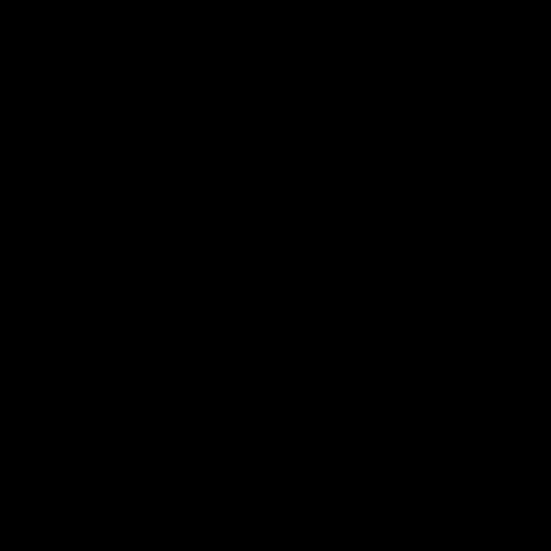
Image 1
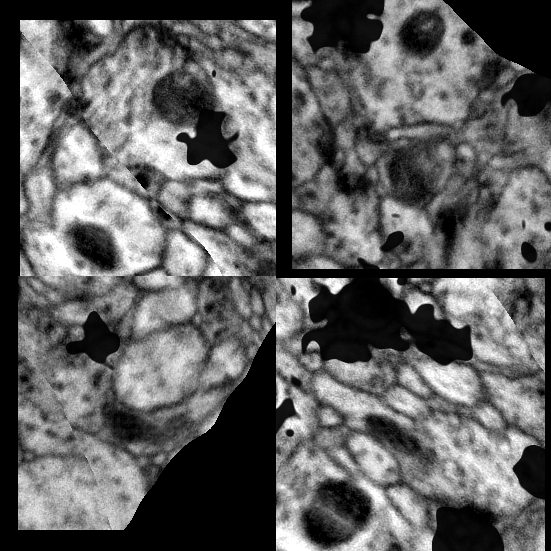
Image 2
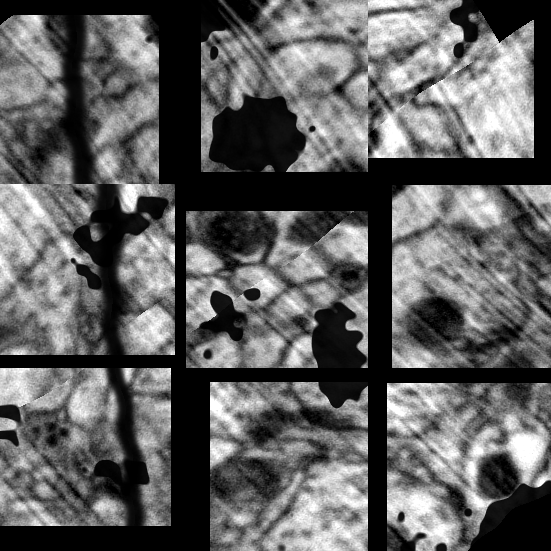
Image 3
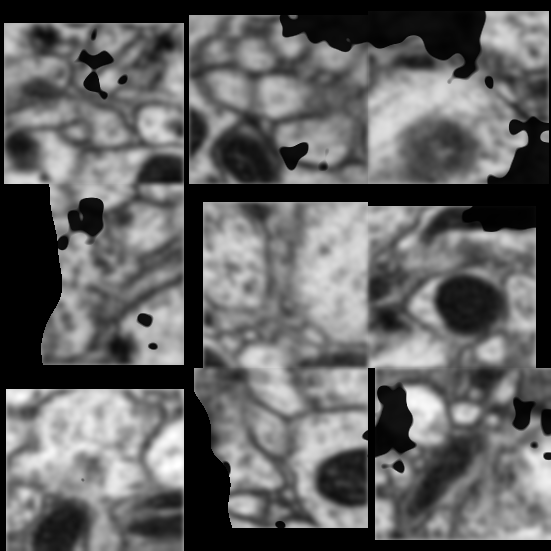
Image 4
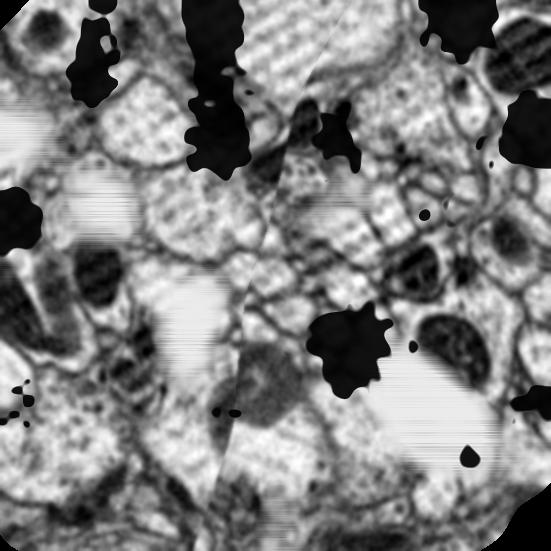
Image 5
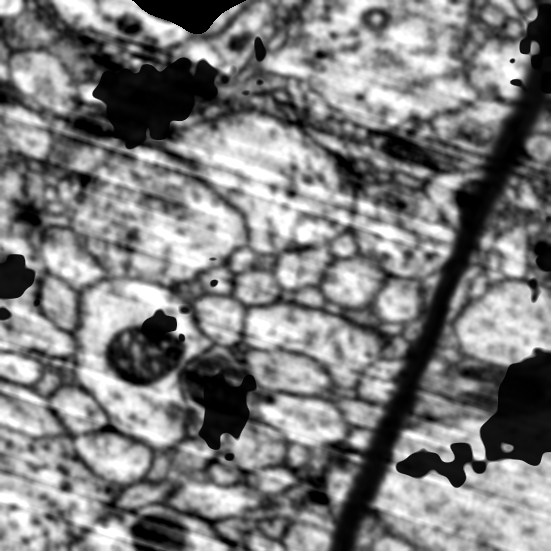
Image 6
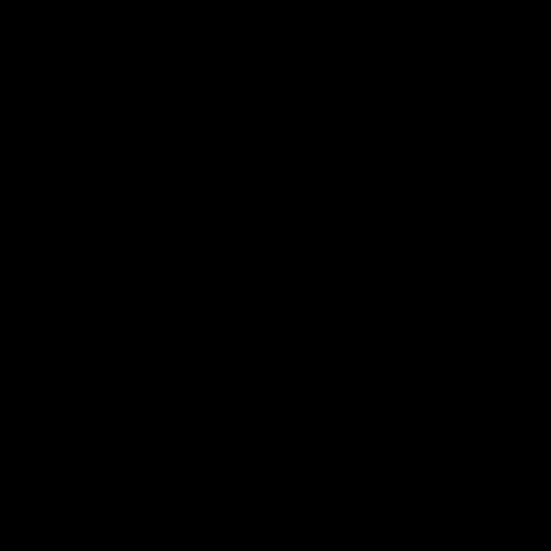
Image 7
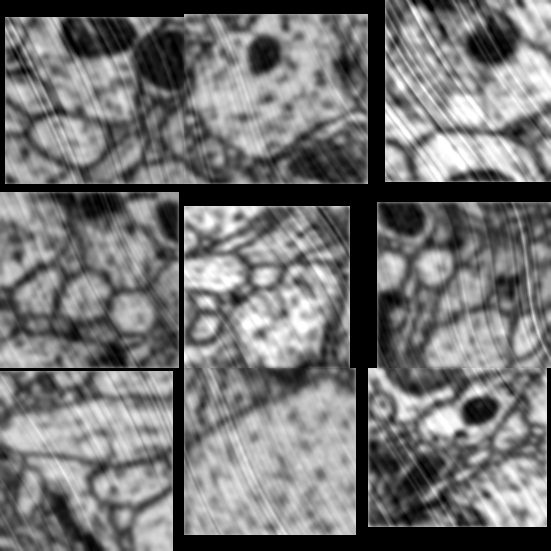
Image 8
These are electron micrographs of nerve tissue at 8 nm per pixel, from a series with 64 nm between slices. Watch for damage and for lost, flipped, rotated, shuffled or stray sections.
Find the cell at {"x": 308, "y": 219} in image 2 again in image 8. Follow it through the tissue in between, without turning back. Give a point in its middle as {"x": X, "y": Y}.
{"x": 87, "y": 298}

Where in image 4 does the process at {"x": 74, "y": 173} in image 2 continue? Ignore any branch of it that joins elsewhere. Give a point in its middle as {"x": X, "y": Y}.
{"x": 269, "y": 380}

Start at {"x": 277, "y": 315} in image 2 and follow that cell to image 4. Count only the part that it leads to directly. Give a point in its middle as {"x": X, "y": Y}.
{"x": 140, "y": 227}

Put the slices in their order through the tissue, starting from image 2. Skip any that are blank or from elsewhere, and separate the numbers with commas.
2, 3, 8, 6, 4, 5

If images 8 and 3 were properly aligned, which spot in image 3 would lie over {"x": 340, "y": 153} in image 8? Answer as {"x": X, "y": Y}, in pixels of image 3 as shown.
{"x": 247, "y": 493}

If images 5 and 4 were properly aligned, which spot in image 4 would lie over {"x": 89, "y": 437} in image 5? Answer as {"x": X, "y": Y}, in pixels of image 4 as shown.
{"x": 515, "y": 28}

